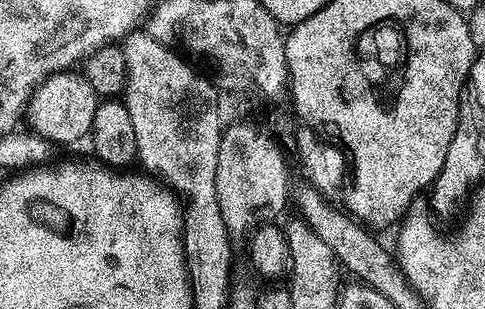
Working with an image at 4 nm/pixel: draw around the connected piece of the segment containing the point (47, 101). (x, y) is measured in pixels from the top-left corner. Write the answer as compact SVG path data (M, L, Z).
M60 72L47 75L40 86L33 91L33 104L25 110L25 122L28 122L30 133L39 134L52 144L58 142L79 142L88 137L93 124L93 116L97 112L100 95L96 94L89 80L82 73L66 74Z

